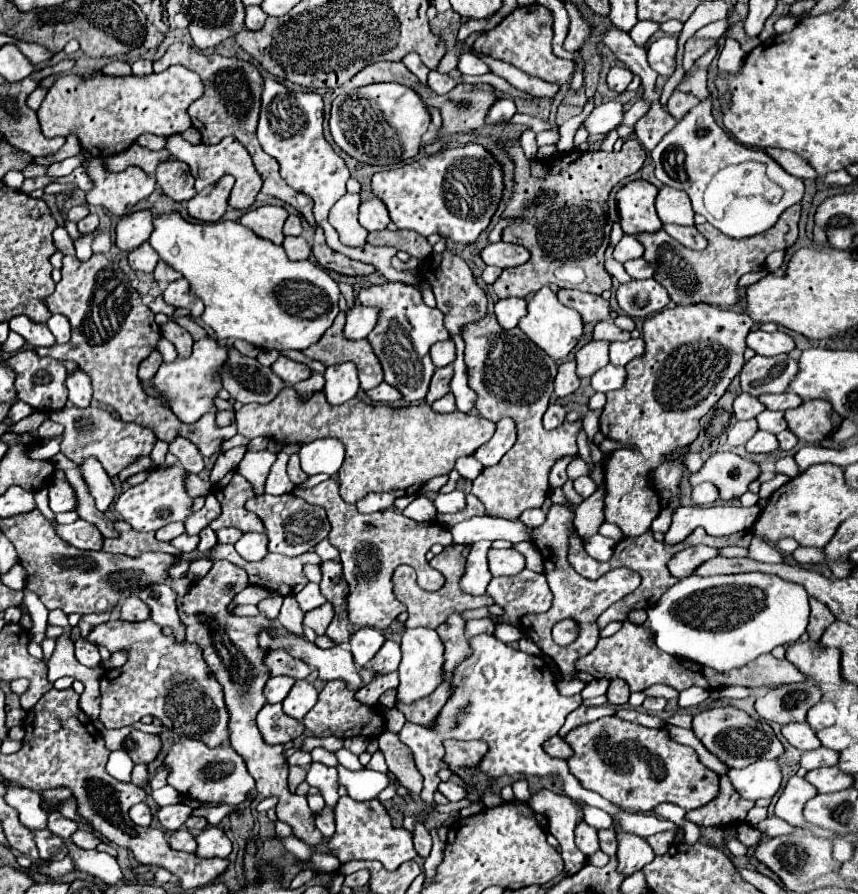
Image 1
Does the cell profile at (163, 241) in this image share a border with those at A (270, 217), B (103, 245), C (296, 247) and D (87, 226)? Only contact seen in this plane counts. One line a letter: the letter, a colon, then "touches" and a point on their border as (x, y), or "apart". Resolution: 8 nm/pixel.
A: touches (258, 235)
B: apart
C: touches (290, 258)
D: apart

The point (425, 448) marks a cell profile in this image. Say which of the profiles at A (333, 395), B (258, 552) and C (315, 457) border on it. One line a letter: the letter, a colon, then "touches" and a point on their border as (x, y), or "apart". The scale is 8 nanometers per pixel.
A: touches (331, 403)
B: apart
C: touches (336, 439)

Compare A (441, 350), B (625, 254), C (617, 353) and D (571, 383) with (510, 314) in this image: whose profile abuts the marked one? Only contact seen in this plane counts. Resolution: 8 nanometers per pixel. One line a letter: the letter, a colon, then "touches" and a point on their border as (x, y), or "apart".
A: apart
B: apart
C: apart
D: apart

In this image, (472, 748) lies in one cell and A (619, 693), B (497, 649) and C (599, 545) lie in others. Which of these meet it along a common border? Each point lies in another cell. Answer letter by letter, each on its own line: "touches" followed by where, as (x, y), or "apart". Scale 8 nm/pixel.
A: apart
B: touches (468, 740)
C: apart

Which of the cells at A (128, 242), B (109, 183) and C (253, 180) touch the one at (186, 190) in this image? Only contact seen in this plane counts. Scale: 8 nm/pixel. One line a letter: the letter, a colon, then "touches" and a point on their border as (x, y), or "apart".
A: apart
B: touches (155, 181)
C: touches (189, 172)

